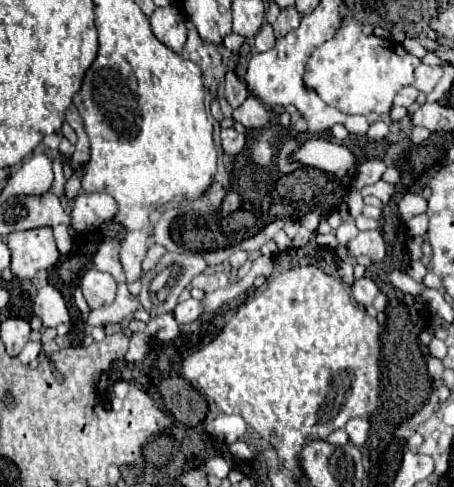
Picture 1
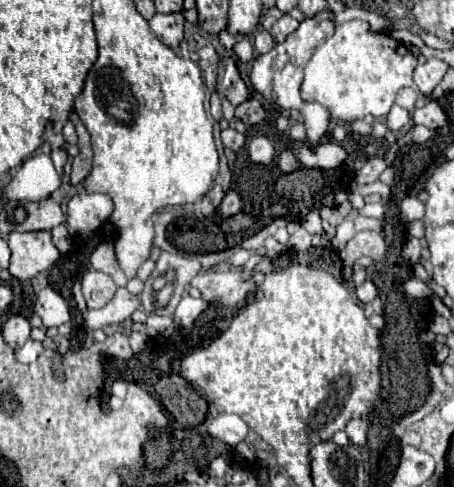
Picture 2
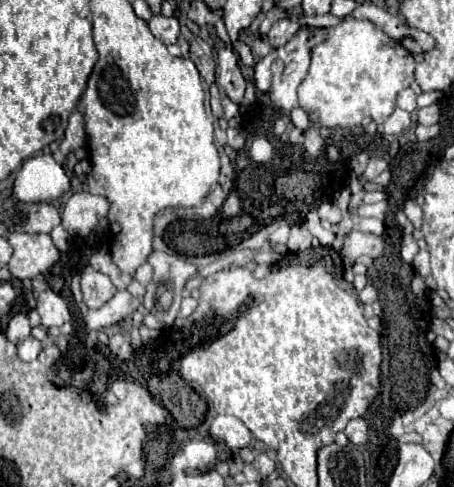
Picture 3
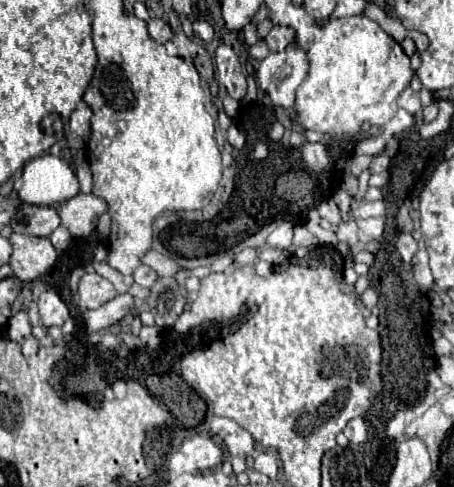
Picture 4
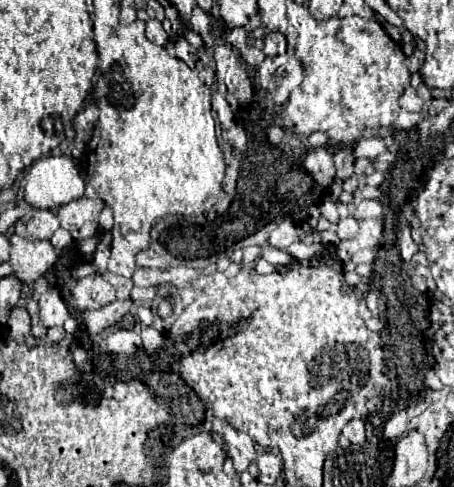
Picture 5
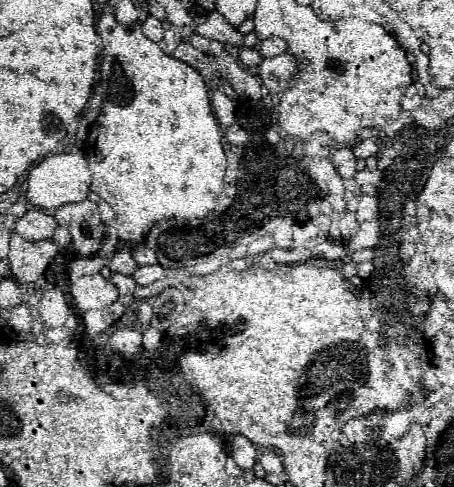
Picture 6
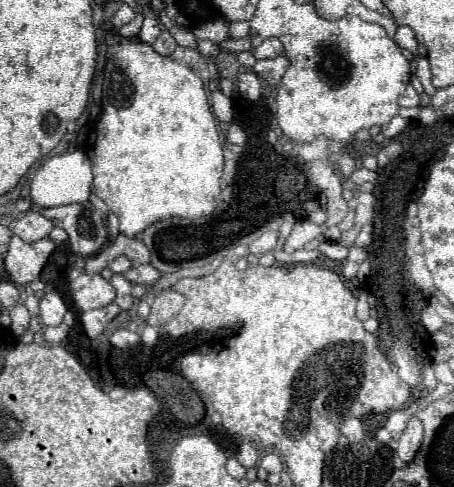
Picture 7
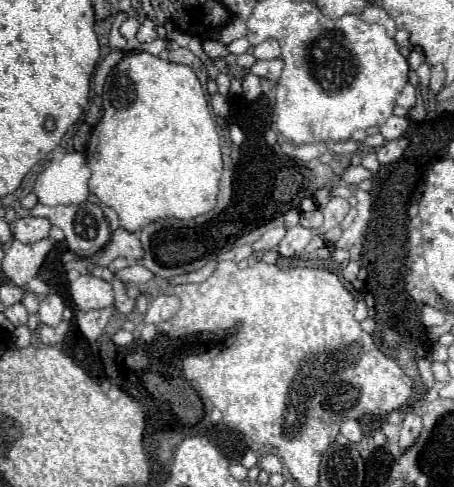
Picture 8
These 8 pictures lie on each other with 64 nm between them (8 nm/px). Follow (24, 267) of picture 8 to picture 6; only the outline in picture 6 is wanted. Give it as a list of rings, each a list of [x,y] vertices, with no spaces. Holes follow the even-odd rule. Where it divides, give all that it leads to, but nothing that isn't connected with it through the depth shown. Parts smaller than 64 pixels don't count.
[[[12,234],[8,252],[10,272],[16,276],[18,282],[30,284],[42,274],[46,262],[54,256],[54,252],[56,246],[50,240],[26,242],[18,234]]]

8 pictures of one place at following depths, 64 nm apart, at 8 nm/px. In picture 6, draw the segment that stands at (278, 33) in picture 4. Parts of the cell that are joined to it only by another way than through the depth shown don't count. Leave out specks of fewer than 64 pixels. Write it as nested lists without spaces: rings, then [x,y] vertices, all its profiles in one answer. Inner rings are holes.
[[[278,36],[266,38],[266,40],[262,42],[262,46],[260,46],[260,54],[262,54],[264,58],[278,56],[278,54],[282,54],[284,50],[286,50],[286,46],[284,46],[284,40],[282,40],[282,38],[278,38]]]

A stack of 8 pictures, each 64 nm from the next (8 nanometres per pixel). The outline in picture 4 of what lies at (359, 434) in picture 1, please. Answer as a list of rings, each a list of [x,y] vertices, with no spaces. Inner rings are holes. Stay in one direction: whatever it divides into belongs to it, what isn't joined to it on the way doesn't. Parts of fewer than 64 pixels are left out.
[[[362,418],[350,420],[344,428],[344,436],[354,444],[364,444],[366,442],[366,424],[364,424],[364,420]]]

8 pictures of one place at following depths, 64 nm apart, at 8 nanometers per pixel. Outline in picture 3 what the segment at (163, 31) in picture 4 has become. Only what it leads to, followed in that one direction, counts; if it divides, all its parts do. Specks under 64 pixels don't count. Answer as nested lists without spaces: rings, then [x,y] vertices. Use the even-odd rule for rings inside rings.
[[[152,16],[152,20],[148,24],[150,24],[150,32],[158,40],[162,40],[166,46],[174,44],[178,40],[178,36],[180,36],[180,22],[178,22],[176,16],[170,16],[170,18],[166,18],[166,16]]]

